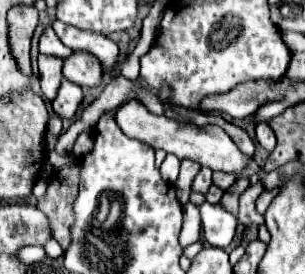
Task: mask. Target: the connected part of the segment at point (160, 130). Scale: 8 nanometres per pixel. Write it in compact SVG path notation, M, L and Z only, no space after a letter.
M136 99L124 101L118 111L116 111L116 123L124 131L124 135L138 139L154 149L164 149L166 153L174 153L178 159L190 159L198 161L202 167L208 167L212 171L224 171L224 173L240 173L246 169L250 157L242 155L234 141L220 129L218 125L192 125L192 123L178 123L174 119L168 119L164 115L154 115L150 113L142 103Z

